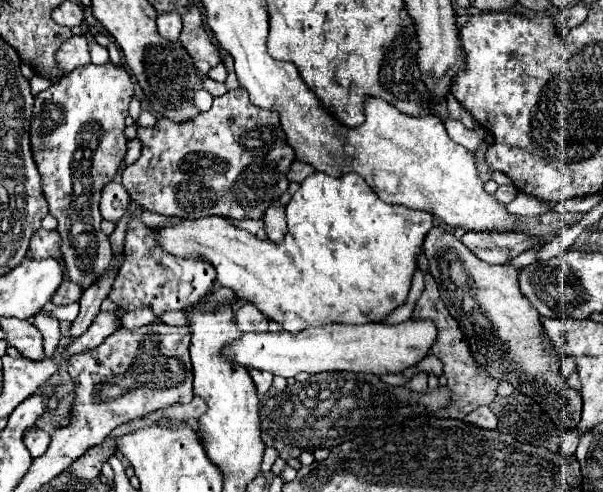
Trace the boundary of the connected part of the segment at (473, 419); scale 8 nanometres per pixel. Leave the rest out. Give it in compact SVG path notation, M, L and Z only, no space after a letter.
M478 406L476 410L472 410L468 416L466 416L466 422L474 424L474 426L480 426L480 428L496 428L498 420L494 416L494 412L488 408L488 406Z

